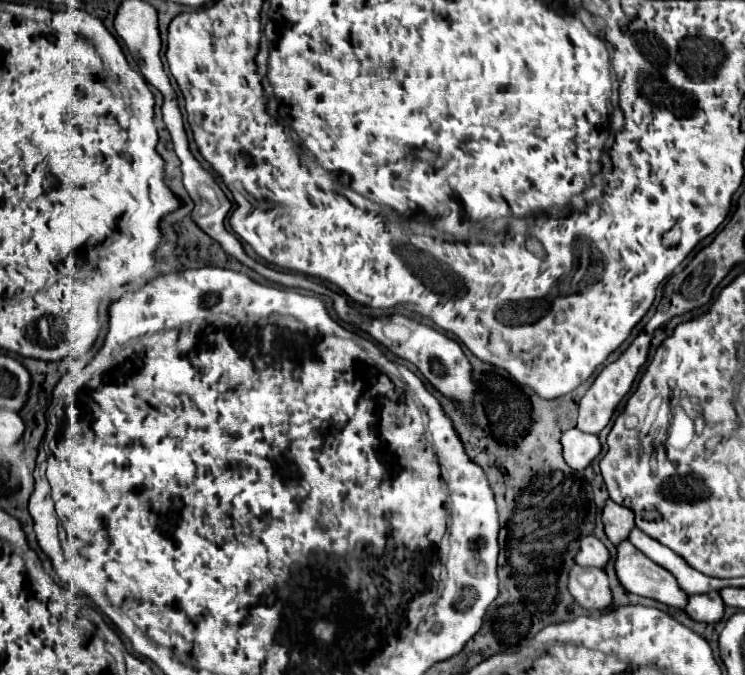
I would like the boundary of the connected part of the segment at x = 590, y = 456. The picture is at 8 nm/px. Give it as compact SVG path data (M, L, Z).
M570 428L562 436L564 460L572 470L584 470L600 452L602 444L596 434L586 434L578 428Z

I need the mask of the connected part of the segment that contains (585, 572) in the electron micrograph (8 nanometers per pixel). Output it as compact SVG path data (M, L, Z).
M574 566L570 570L568 590L574 600L586 610L606 610L612 606L612 590L608 576L600 568Z

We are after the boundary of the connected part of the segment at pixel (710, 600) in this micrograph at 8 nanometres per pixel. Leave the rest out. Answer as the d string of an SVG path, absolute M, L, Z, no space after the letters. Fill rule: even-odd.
M708 592L702 596L690 596L686 612L696 622L720 622L724 616L724 600L720 592Z

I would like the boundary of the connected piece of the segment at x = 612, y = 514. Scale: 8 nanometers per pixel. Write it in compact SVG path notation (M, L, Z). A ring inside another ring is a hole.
M606 500L604 512L602 512L602 522L604 522L606 536L610 538L610 542L614 546L624 542L630 536L630 530L636 526L634 524L634 512L626 506L612 502L612 500Z

